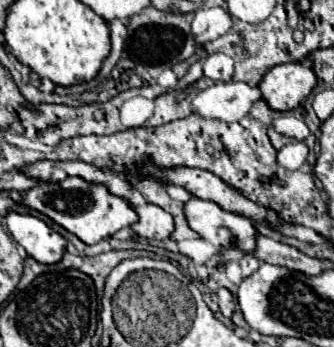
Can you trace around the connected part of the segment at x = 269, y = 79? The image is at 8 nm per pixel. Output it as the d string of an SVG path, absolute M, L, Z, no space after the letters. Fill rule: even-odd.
M300 62L278 64L270 68L258 84L262 100L276 112L296 108L312 92L314 86L316 76L312 74L312 68L306 68Z

